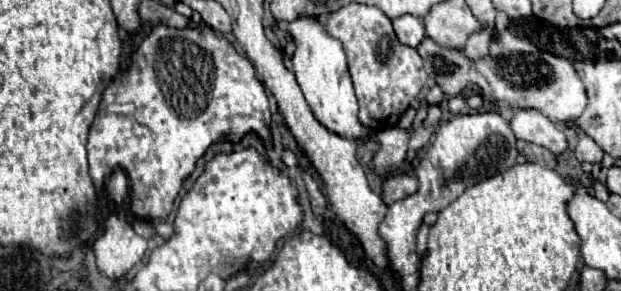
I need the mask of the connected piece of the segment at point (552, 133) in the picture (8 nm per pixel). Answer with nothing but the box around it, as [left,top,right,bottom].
[509,109,567,155]

